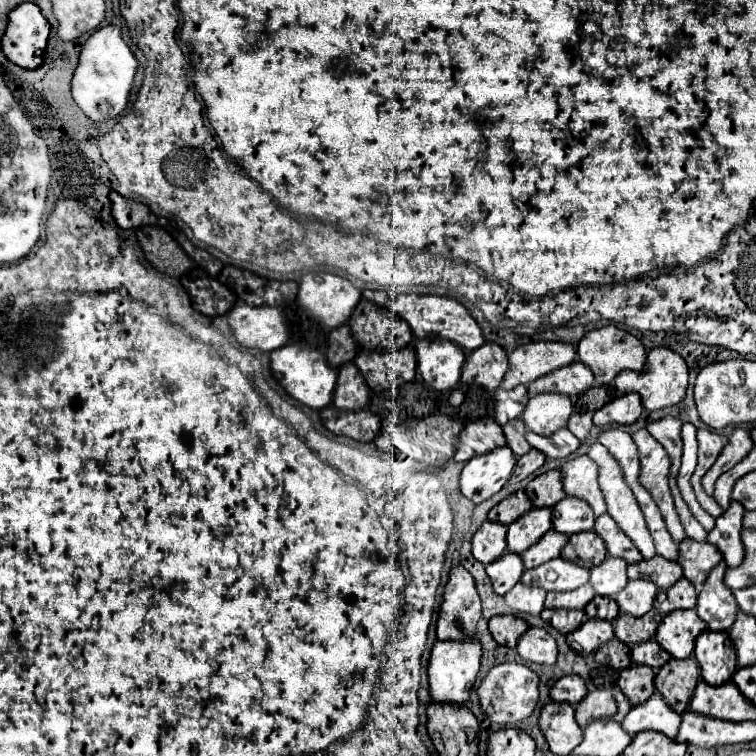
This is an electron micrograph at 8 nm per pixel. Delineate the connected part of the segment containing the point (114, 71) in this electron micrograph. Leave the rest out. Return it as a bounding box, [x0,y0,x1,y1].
[72,26,138,122]

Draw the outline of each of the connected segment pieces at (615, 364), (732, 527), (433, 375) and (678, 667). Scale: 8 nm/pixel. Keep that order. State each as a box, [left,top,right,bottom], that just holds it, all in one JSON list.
[[576,324,646,386],[708,502,744,568],[414,340,466,392],[654,658,700,714]]

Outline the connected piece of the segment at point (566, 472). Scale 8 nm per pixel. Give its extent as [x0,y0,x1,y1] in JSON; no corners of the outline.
[562,456,606,516]

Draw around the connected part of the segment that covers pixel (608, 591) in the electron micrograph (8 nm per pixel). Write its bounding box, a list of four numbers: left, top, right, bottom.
[590,556,628,598]

